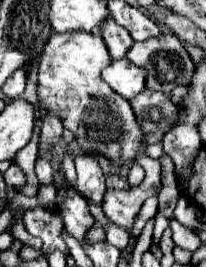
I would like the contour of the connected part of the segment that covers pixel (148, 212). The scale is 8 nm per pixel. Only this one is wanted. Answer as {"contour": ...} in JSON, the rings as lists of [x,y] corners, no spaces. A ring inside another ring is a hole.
{"contour":[[[150,197],[150,199],[144,201],[144,205],[142,205],[142,209],[138,211],[138,215],[136,215],[136,219],[134,219],[134,225],[132,225],[132,229],[130,229],[130,237],[132,237],[132,239],[138,239],[138,237],[140,237],[140,233],[142,233],[142,229],[144,229],[146,221],[150,221],[150,219],[156,215],[156,211],[158,211],[156,207],[158,207],[158,197]]]}

